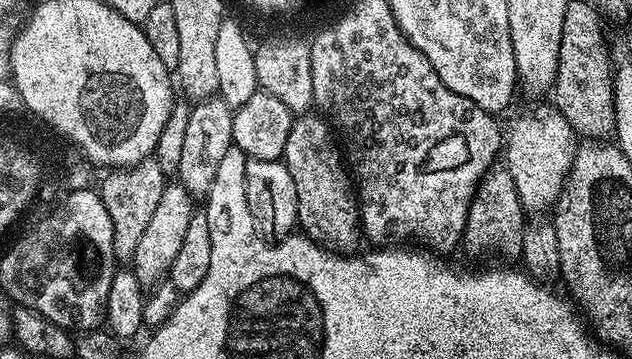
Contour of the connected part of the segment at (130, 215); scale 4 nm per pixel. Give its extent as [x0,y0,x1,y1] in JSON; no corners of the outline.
[98,160,166,260]

